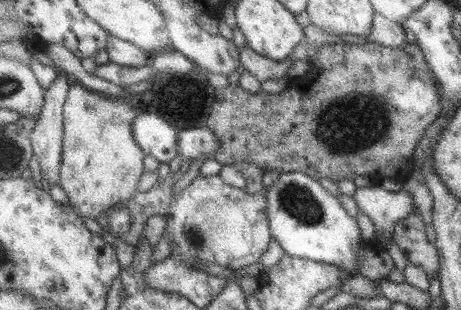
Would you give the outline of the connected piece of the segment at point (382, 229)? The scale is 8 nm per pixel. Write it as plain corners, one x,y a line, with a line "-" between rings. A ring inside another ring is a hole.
370,184
368,187
356,188
352,197
358,212
368,217
374,226
373,241
379,243
383,249
384,245
379,241
381,236
389,242
396,222
412,214
415,209
412,195
403,188
393,192

